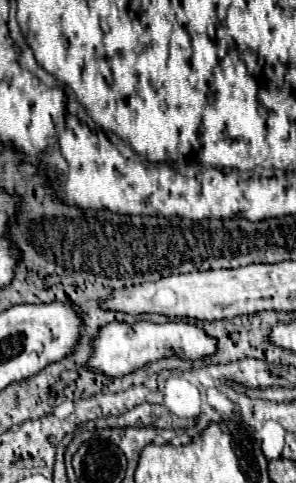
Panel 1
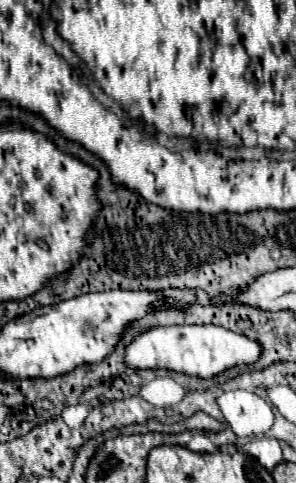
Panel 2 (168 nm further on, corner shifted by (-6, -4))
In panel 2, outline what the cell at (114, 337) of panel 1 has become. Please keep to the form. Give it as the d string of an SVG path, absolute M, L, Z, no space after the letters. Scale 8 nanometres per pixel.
M184 325L184 327L154 327L140 333L126 347L126 365L132 369L170 369L202 379L212 379L218 373L236 365L250 365L260 357L260 343L216 325Z

